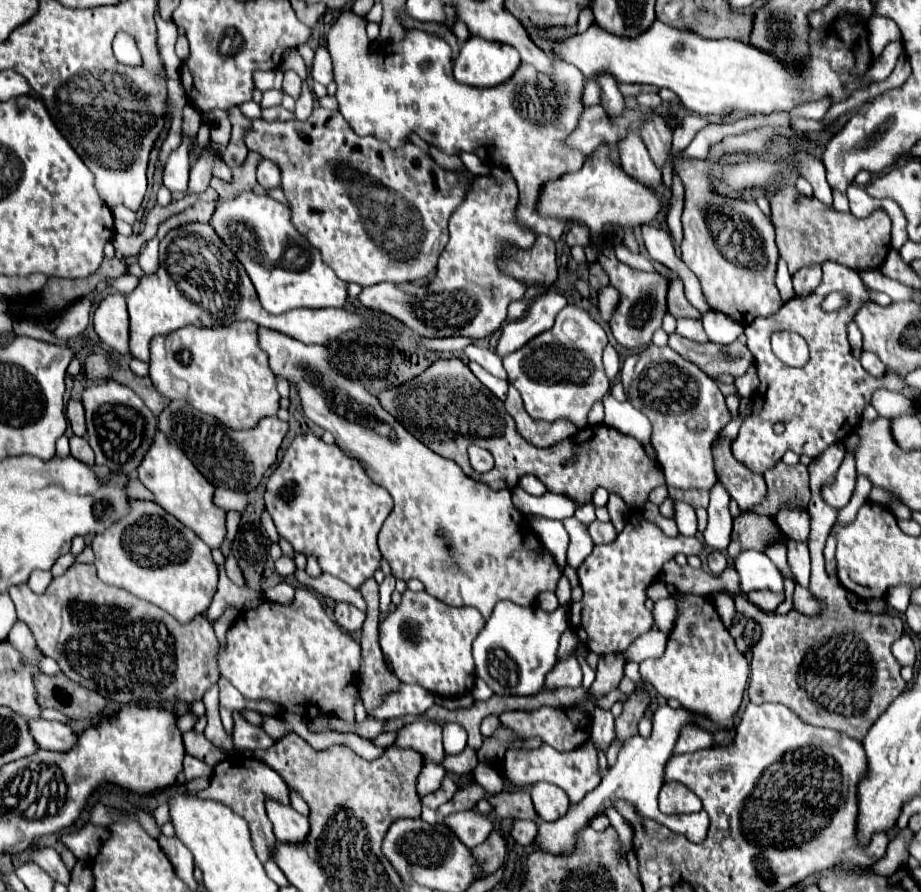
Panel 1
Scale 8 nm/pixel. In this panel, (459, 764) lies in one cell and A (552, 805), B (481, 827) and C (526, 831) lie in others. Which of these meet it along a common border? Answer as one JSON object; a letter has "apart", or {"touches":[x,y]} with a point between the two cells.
{"A":"apart","B":"apart","C":"apart"}

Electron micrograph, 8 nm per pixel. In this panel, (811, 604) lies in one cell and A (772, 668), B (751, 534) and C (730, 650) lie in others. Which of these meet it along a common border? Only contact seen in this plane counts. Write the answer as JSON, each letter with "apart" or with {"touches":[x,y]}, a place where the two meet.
{"A":{"touches":[818,600]},"B":"apart","C":"apart"}

